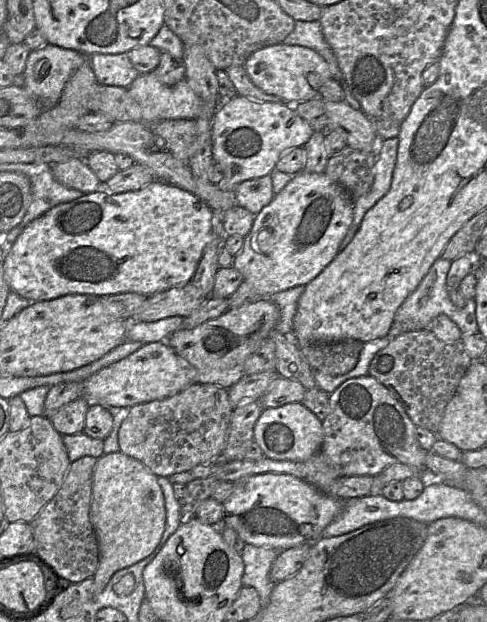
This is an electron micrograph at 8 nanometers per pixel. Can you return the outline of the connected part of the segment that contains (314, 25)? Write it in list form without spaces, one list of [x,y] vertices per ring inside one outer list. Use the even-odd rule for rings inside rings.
[[[295,21],[293,30],[282,41],[287,45],[300,45],[318,52],[329,64],[332,79],[343,83],[343,73],[334,51],[324,38],[321,23],[316,21]]]

